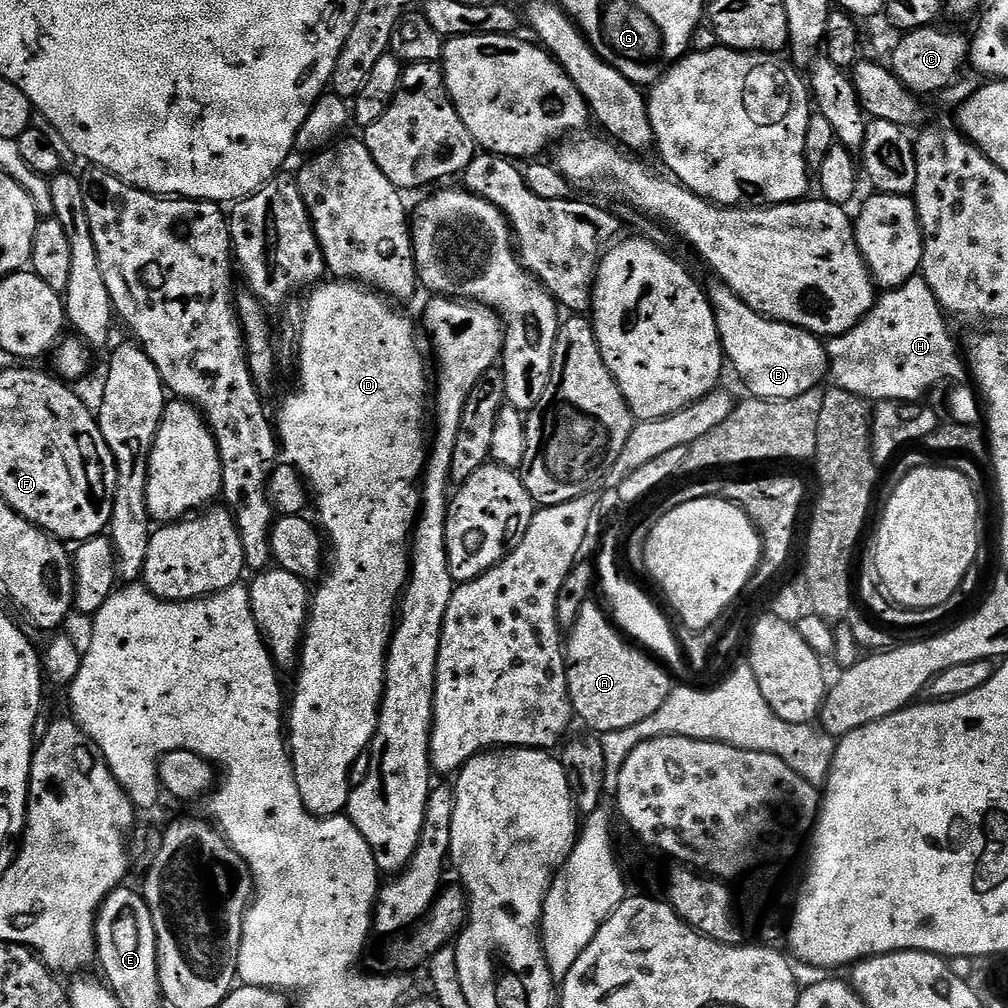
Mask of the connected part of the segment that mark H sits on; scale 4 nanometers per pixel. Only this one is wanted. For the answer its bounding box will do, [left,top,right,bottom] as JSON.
[827,274,961,402]

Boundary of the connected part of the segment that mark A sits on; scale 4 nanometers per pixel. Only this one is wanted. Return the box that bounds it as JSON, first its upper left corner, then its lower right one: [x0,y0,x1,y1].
[564,603,674,734]

